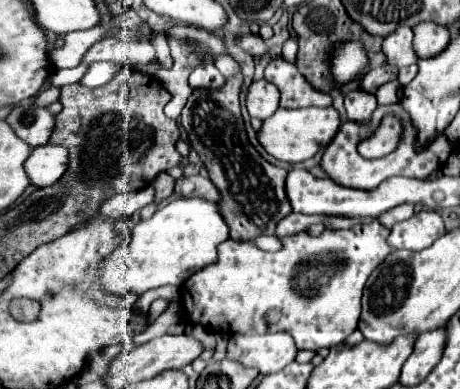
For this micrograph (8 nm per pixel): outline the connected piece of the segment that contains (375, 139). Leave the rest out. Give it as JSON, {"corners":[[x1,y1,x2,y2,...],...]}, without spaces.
{"corners":[[384,117,378,131,370,139,360,143,360,155,368,159,388,155,392,149,396,149,398,135,400,135,398,121,394,117]]}

